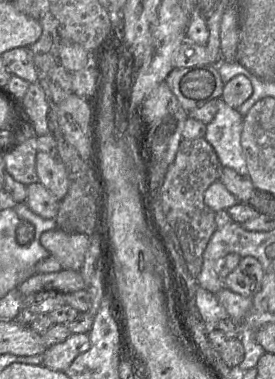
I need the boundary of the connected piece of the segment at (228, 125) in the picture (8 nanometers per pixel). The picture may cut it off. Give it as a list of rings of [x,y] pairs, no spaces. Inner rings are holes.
[[[218,98],[216,102],[218,104],[218,111],[214,119],[206,124],[207,132],[204,138],[214,148],[223,167],[232,168],[241,176],[250,178],[246,158],[241,146],[244,118],[236,109],[228,106],[222,98]]]

